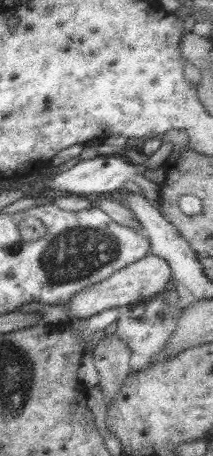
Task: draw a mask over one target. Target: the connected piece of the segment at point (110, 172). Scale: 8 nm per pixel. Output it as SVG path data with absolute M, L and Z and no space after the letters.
M121 153L116 155L101 155L92 159L77 161L69 169L54 173L53 178L43 179L42 183L45 184L51 193L57 192L57 194L61 194L61 192L65 192L79 195L91 193L98 195L100 192L101 194L103 192L111 192L123 186L123 183L128 180L139 186L142 192L149 198L156 198L157 186L143 177L143 171L145 169L142 164L132 164Z

